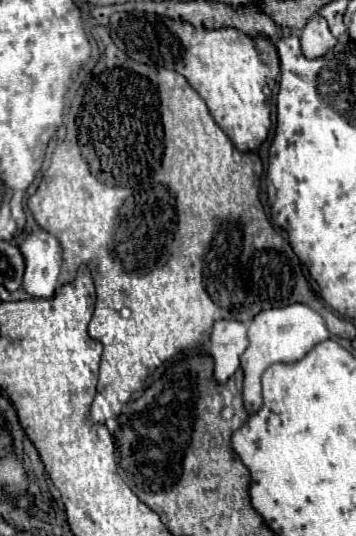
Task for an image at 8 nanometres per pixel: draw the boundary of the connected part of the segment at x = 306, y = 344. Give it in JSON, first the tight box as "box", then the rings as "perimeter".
{"box":[240,303,332,415],"perimeter":[[[292,303],[286,307],[274,307],[260,311],[248,325],[248,349],[242,353],[240,363],[244,369],[244,407],[252,415],[262,405],[262,389],[260,389],[260,377],[262,373],[278,363],[278,361],[300,361],[314,345],[332,339],[330,331],[326,329],[326,323],[320,313],[310,309],[304,303]]]}

